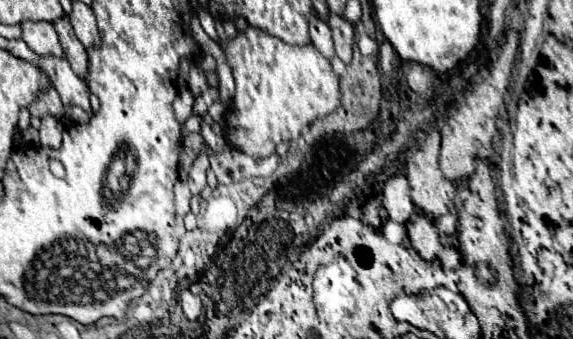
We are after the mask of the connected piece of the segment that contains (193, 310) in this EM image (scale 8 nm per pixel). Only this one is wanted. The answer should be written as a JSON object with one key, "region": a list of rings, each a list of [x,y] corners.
{"region":[[[183,290],[181,294],[179,294],[179,298],[181,298],[181,308],[183,308],[183,312],[185,312],[185,316],[191,320],[191,322],[195,322],[197,320],[197,316],[201,314],[201,300],[197,298],[197,296],[193,296],[189,290]]]}

